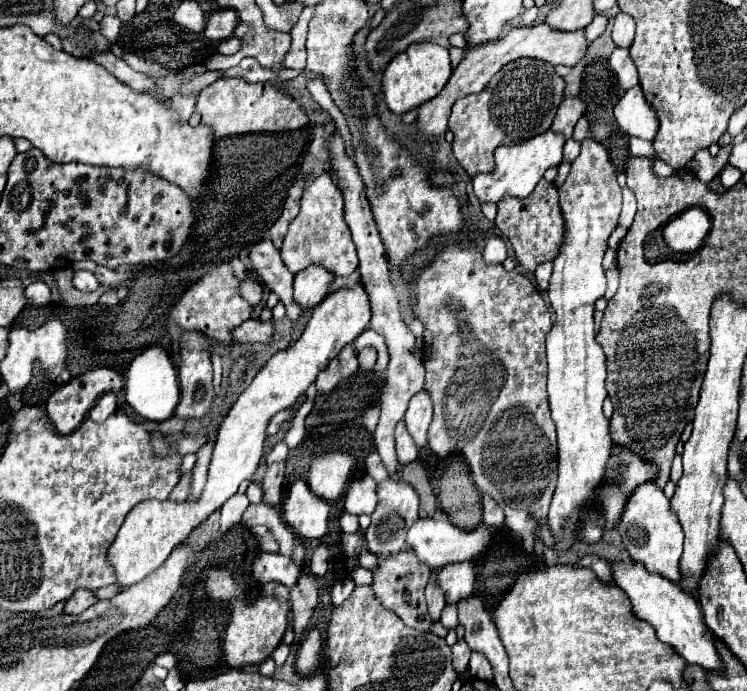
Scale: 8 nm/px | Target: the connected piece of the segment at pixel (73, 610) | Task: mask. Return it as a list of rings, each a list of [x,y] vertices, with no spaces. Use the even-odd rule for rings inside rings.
[[[81,590],[81,592],[75,592],[73,598],[69,598],[65,602],[65,614],[81,614],[85,612],[89,606],[93,606],[97,602],[95,594],[89,592],[89,590]]]

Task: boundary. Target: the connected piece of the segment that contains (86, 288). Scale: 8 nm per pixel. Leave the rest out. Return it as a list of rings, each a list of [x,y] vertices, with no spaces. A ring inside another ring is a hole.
[[[79,270],[79,272],[73,272],[73,286],[81,292],[91,292],[91,290],[99,288],[99,280],[95,278],[93,272]]]

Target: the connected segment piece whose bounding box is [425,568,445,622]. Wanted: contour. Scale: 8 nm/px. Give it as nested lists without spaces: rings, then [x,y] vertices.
[[[435,568],[435,570],[433,570],[433,576],[431,576],[431,580],[429,580],[429,584],[427,584],[427,592],[425,592],[427,604],[429,604],[429,614],[431,614],[433,622],[439,620],[439,614],[441,614],[441,610],[443,610],[443,606],[445,606],[445,596],[443,596],[441,588],[437,588],[437,572],[439,572],[439,570],[441,570],[441,568]]]

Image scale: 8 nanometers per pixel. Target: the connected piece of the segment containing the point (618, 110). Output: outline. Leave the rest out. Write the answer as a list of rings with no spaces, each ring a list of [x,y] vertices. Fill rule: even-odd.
[[[633,86],[615,106],[615,118],[623,132],[643,140],[653,140],[659,130],[659,120],[653,108],[647,104],[641,86]]]

